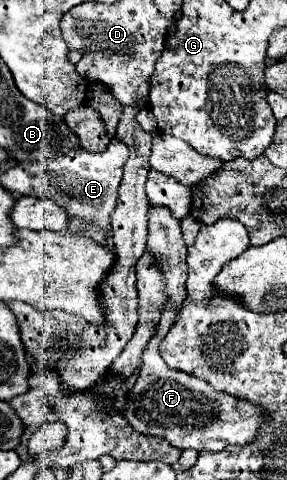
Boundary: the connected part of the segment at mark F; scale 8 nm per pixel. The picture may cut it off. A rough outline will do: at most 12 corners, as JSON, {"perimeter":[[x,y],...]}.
{"perimeter":[[159,343],[143,351],[127,401],[133,429],[179,449],[249,445],[265,407],[169,369]]}

